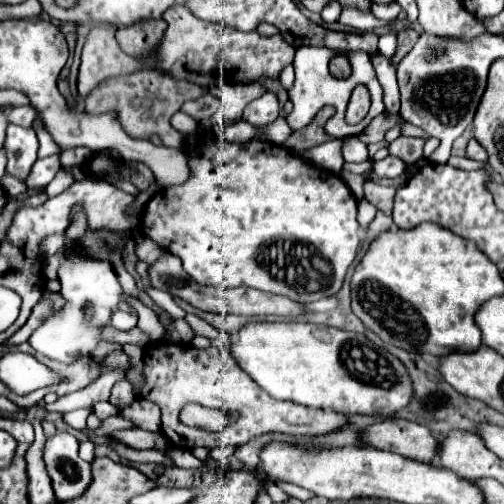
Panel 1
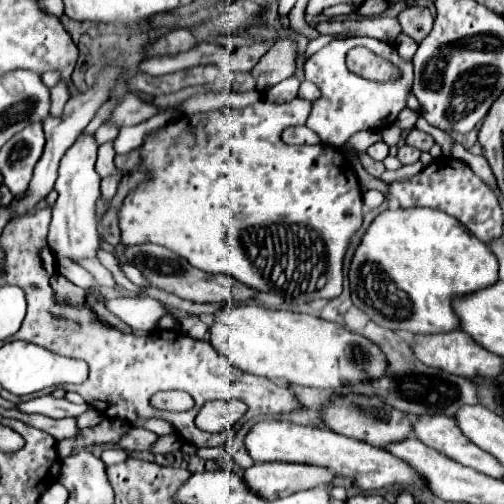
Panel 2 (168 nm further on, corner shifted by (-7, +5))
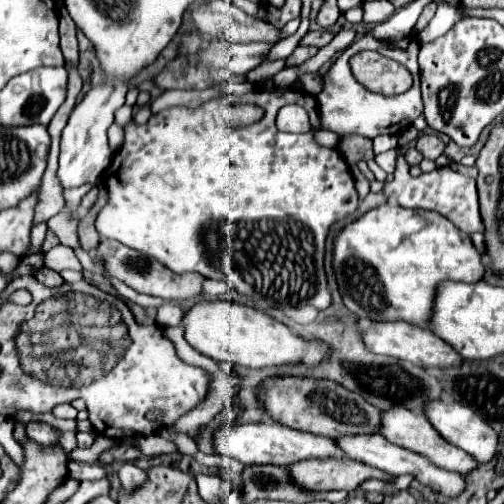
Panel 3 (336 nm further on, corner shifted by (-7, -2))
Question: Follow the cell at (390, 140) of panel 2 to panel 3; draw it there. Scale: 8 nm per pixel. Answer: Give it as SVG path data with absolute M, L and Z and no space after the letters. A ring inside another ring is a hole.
M398 155L393 181L387 179L385 171L377 167L377 163L371 159L369 169L375 173L375 179L383 183L383 195L391 201L395 201L401 207L409 209L427 209L427 211L437 211L443 217L447 217L455 227L459 227L463 233L473 235L473 233L485 233L485 225L479 213L479 197L477 197L477 187L475 179L461 175L449 167L437 167L431 173L421 173L419 177L411 177L407 169L407 161L404 155Z

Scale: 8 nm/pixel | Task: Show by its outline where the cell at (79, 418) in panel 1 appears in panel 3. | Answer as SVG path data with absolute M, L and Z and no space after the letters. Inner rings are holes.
M63 403L63 405L53 407L51 415L53 417L61 417L61 419L75 419L77 417L77 409L73 405L69 405L69 403Z

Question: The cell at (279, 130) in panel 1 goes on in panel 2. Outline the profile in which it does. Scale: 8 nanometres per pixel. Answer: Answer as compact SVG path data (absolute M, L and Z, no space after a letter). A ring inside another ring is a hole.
M295 126L295 128L287 128L283 132L283 142L287 142L287 144L319 144L321 140L307 126Z

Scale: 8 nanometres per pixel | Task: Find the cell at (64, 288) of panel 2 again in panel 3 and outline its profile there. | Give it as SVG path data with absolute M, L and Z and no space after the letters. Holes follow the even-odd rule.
M41 267L39 271L35 271L35 277L37 277L39 283L43 283L45 287L51 287L51 289L55 289L55 285L57 287L63 285L61 275L57 271L53 271L53 269L47 269L47 267Z

